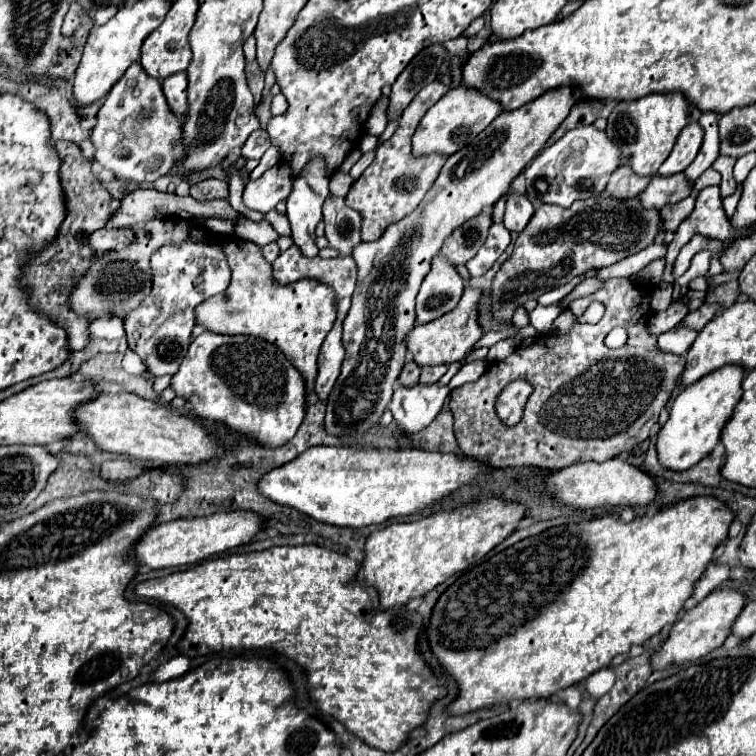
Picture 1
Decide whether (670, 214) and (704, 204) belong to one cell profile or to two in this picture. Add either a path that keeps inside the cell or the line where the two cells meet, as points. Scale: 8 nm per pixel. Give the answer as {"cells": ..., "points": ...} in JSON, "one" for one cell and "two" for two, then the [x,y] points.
{"cells":"two","points":[[675,233],[677,232],[679,225],[685,219],[687,219],[687,217],[689,217],[689,215],[691,215],[691,213],[694,211],[696,192]]}

